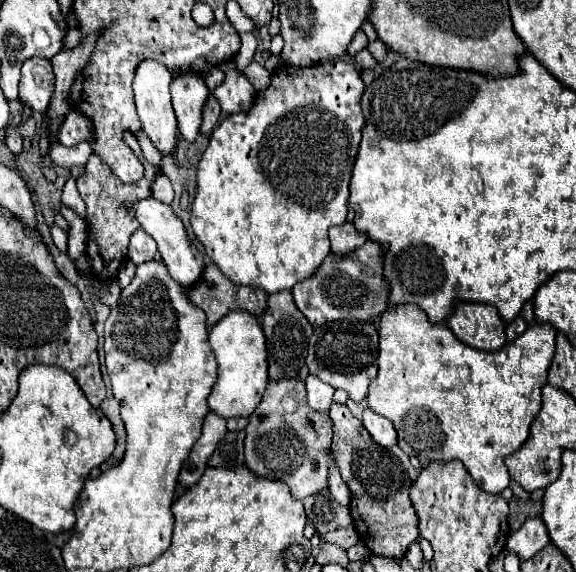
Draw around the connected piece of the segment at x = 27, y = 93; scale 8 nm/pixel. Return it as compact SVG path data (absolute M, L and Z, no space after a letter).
M31 58L21 68L19 100L31 110L47 110L53 96L53 68L45 58Z

